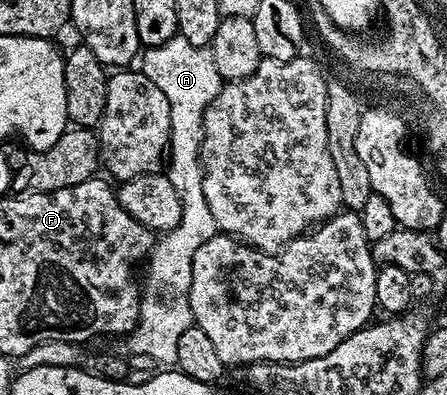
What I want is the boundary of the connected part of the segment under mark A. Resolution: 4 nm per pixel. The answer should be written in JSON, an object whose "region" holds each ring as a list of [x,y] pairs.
{"region":[[[179,34],[173,36],[171,40],[167,40],[162,46],[144,48],[143,60],[142,70],[146,74],[146,78],[150,78],[150,82],[154,82],[154,86],[158,86],[158,90],[162,90],[162,94],[166,94],[166,102],[170,102],[170,140],[166,153],[166,168],[168,164],[166,175],[168,181],[174,186],[174,190],[178,192],[182,206],[182,218],[178,222],[178,226],[174,226],[174,230],[163,233],[152,245],[152,251],[146,260],[149,272],[148,288],[146,284],[146,291],[140,301],[140,317],[136,328],[123,337],[122,343],[125,348],[123,351],[129,357],[145,356],[146,359],[160,364],[156,366],[172,366],[175,365],[178,358],[180,335],[194,324],[192,311],[188,305],[194,250],[198,250],[198,246],[202,246],[202,242],[206,242],[206,238],[214,238],[218,235],[214,214],[210,214],[210,206],[206,206],[206,194],[202,194],[204,170],[200,167],[200,143],[204,137],[204,111],[208,109],[208,103],[220,93],[222,77],[219,68],[214,66],[214,54],[211,47],[190,46],[190,42],[186,42]]]}

